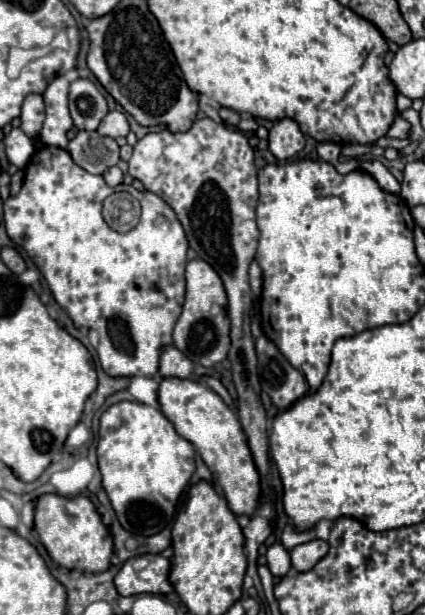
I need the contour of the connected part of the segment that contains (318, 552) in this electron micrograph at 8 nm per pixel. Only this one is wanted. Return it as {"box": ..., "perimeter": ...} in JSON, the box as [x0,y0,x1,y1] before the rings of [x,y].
{"box":[290,540,328,572],"perimeter":[[[312,540],[312,542],[300,544],[290,550],[292,566],[298,572],[306,572],[306,570],[314,568],[318,564],[318,560],[322,560],[326,556],[326,552],[328,552],[328,542],[324,542],[324,540]]]}

